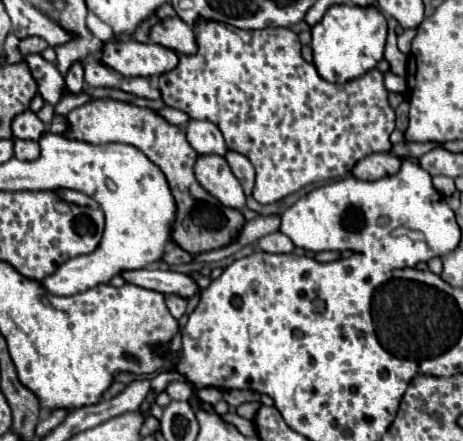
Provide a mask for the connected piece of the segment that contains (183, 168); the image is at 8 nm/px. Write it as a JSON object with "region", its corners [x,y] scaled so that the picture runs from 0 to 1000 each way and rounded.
{"region":[[[235,222],[201,227],[201,231],[184,236],[184,240],[162,245],[158,254],[145,259],[145,272],[149,272],[145,313],[184,317],[184,322],[197,322],[197,327],[231,327],[231,322],[283,327],[283,331],[300,336],[326,367],[335,367],[335,372],[352,385],[352,395],[361,399],[361,413],[365,413],[365,422],[369,422],[369,435],[374,435],[374,444],[378,444],[378,454],[382,454],[382,499],[378,499],[378,512],[374,512],[374,549],[378,549],[382,558],[391,558],[400,571],[408,571],[408,576],[438,576],[438,571],[451,571],[451,567],[464,567],[464,562],[495,558],[499,549],[508,549],[508,544],[516,540],[516,526],[521,526],[521,517],[529,512],[525,485],[521,485],[516,476],[477,467],[477,458],[469,458],[469,449],[460,449],[460,444],[421,408],[417,372],[421,372],[421,363],[425,363],[425,345],[408,331],[395,290],[356,277],[343,259],[335,259],[335,254],[322,249],[322,245],[296,245],[296,240],[270,236],[270,231],[257,231],[257,227],[235,227]]]}

